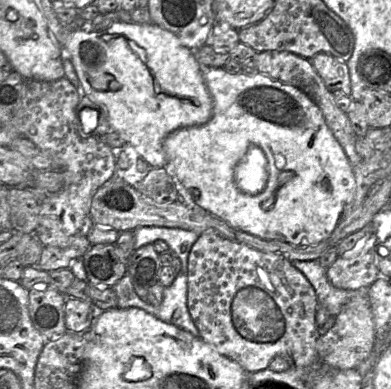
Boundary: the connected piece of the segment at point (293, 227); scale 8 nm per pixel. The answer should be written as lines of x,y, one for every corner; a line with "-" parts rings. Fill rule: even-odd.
203,68
203,77
213,100
211,118
208,122
200,126
179,128
171,132
164,139
163,149
167,159
167,166
164,168
172,172
174,179
190,192
194,202
199,207
221,218
234,229
241,230
265,240
286,242
294,247
315,246
328,238
339,223
340,215
345,206
350,204
354,198
356,180
353,167
333,132
326,124
324,115
319,106
299,88
277,81
263,73
255,75
230,74
225,71
224,68
-
252,145
256,145
264,151
268,163
268,181
266,187
257,195
249,195
242,192
237,187
234,178
237,164
242,160

